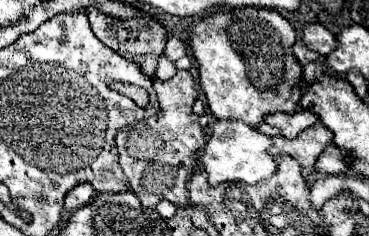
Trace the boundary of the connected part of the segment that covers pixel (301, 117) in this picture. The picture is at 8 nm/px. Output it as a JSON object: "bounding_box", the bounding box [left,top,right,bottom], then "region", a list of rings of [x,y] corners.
{"bounding_box":[266,108,320,138],"region":[[[300,108],[300,110],[298,110],[296,114],[292,114],[292,116],[284,116],[284,112],[276,112],[276,114],[268,116],[266,124],[278,128],[280,134],[286,136],[286,138],[296,138],[302,130],[306,130],[306,128],[312,126],[312,124],[316,124],[318,120],[320,120],[320,118],[318,118],[316,114]]]}

